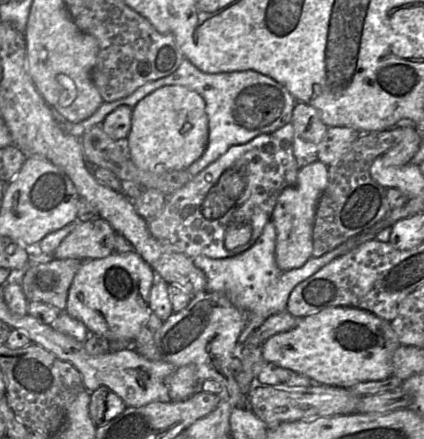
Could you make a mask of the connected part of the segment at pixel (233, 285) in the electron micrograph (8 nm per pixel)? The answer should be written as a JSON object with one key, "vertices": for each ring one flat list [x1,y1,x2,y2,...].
{"vertices":[[272,221,263,228,261,235,248,250,233,257,213,259,206,256,193,258,194,265,206,276,207,290,224,294,230,302,246,317,246,325,238,337,238,346,258,329,270,316,286,310,287,302,292,290,302,281,315,274,334,258,351,251,360,241,376,236,382,230,375,228,371,232,361,232,349,238,333,250,320,257,311,257,301,267,283,271,275,261,276,229]]}

